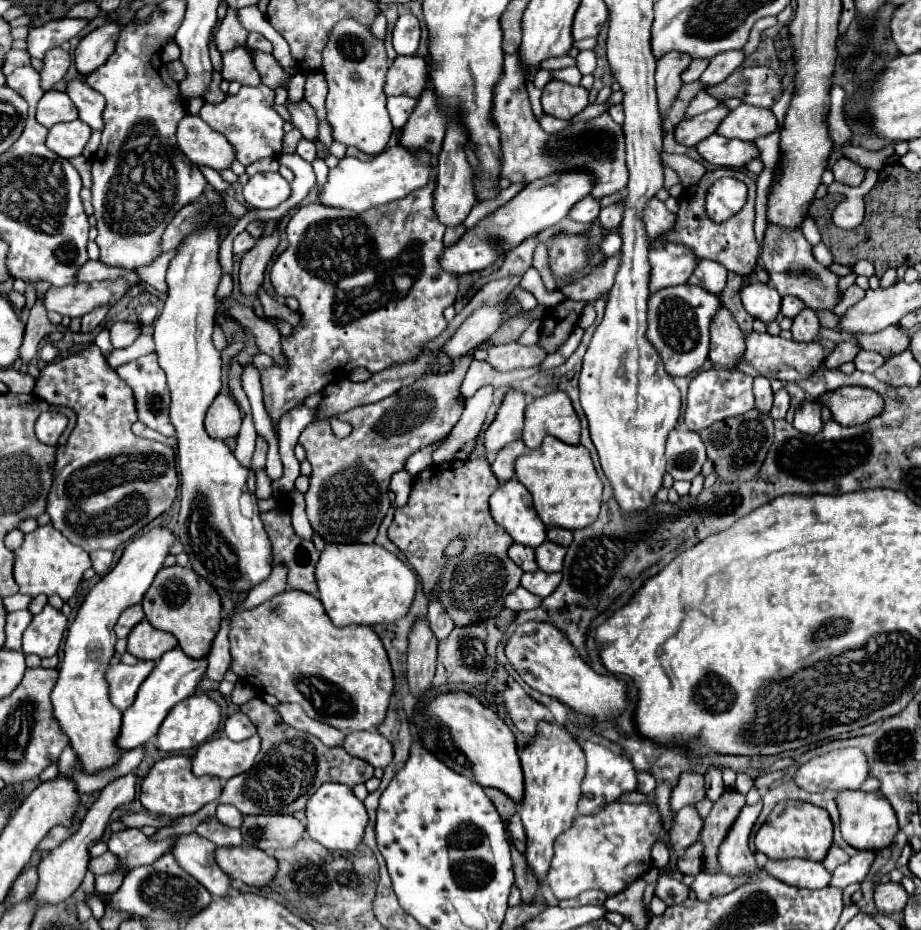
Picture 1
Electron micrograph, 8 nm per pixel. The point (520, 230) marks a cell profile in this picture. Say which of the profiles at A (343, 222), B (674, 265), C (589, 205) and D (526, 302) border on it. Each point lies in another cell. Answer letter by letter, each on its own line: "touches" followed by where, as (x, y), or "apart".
A: touches (442, 267)
B: apart
C: touches (574, 205)
D: apart

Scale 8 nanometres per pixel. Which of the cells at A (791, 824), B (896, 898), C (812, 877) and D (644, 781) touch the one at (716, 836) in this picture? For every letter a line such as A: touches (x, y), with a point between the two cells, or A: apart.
A: apart
B: apart
C: apart
D: apart

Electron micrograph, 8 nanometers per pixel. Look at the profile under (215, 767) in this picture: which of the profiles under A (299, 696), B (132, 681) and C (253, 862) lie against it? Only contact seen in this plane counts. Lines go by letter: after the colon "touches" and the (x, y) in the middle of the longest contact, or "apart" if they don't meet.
A: apart
B: apart
C: apart

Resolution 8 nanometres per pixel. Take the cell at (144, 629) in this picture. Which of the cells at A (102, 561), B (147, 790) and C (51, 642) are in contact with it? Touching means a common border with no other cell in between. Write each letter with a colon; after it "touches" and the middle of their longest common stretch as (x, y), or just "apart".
A: apart
B: apart
C: apart

